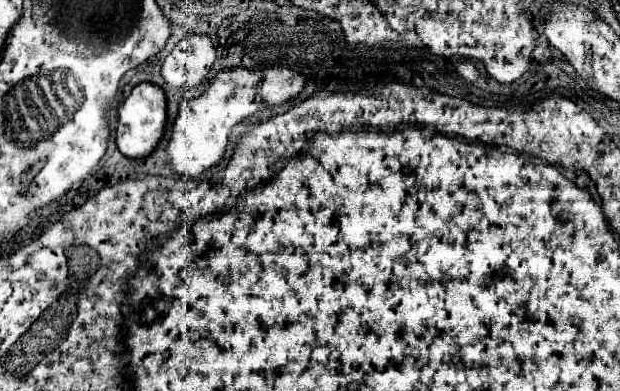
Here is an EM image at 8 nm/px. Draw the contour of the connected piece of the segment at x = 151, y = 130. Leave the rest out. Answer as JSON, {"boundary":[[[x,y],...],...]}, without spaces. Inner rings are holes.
{"boundary":[[[149,82],[135,86],[133,92],[125,98],[125,102],[119,106],[117,120],[119,120],[119,124],[115,130],[115,142],[117,142],[119,152],[127,158],[133,158],[133,160],[149,156],[157,148],[157,144],[163,136],[163,130],[165,130],[165,120],[167,120],[165,92]]]}

